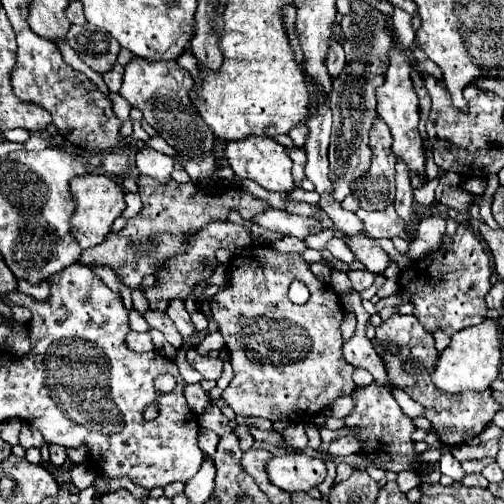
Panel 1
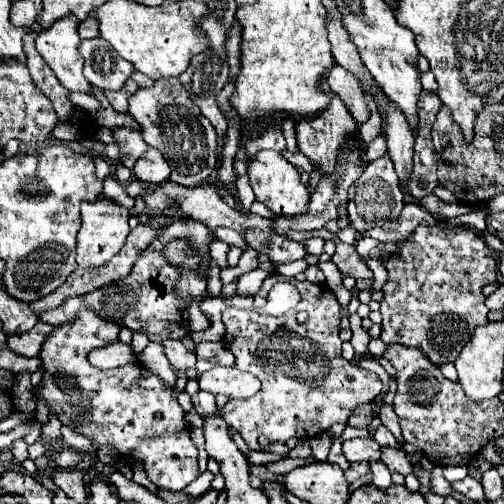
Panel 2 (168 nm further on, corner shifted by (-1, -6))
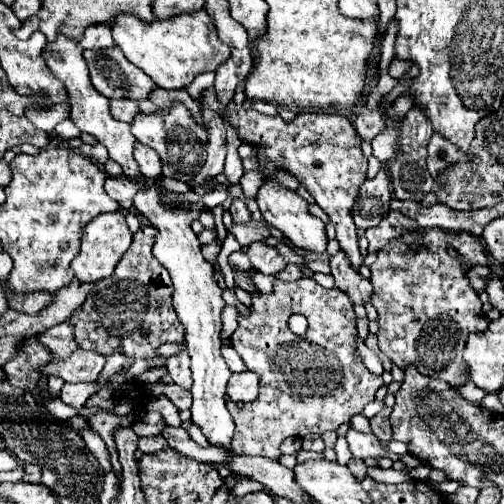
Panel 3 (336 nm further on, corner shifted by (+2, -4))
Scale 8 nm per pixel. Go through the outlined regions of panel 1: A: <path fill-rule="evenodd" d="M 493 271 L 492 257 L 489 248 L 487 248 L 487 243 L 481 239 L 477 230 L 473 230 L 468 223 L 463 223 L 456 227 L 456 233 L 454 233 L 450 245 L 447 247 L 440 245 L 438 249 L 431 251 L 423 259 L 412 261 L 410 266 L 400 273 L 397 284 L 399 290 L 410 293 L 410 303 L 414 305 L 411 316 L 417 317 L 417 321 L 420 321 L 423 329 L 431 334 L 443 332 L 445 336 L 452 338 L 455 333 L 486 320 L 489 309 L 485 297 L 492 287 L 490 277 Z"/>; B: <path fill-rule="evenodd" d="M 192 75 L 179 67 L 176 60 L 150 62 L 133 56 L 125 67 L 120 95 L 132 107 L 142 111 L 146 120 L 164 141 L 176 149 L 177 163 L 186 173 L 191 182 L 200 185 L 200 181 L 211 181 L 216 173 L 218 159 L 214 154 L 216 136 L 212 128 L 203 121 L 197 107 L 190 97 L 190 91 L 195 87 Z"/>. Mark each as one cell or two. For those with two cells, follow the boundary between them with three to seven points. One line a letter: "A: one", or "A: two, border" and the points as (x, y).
A: one
B: one

